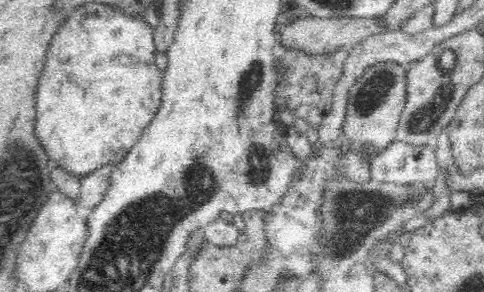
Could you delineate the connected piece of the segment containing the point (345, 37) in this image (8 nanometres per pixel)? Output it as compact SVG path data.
M309 16L308 18L295 18L280 31L280 43L282 50L296 49L304 51L307 55L323 55L337 49L345 49L348 53L355 43L359 43L372 35L385 31L380 21L382 17L327 17L321 18Z

